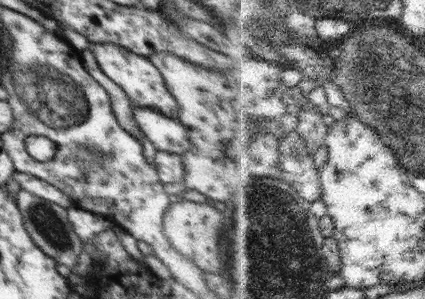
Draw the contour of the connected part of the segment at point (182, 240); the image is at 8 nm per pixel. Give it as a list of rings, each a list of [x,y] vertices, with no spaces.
[[[182,199],[181,202],[171,203],[163,217],[163,232],[168,241],[182,255],[194,262],[208,276],[221,276],[222,274],[222,255],[220,250],[220,239],[223,227],[226,224],[226,217],[220,205],[212,202],[196,203],[194,201]]]

